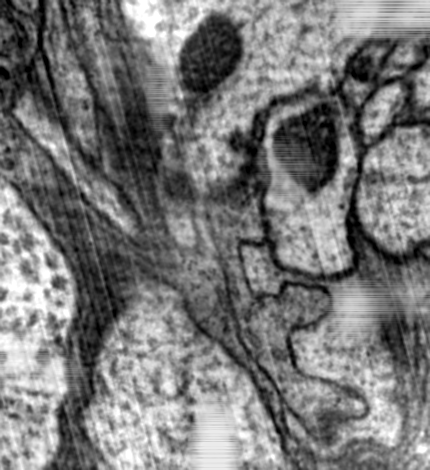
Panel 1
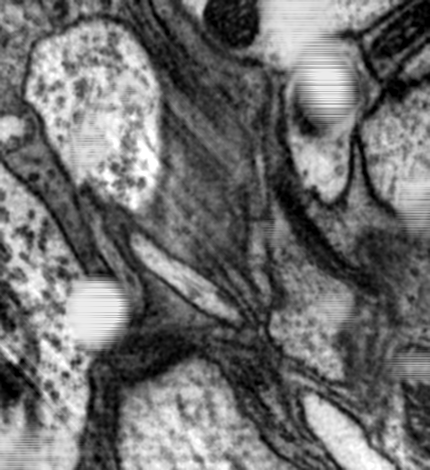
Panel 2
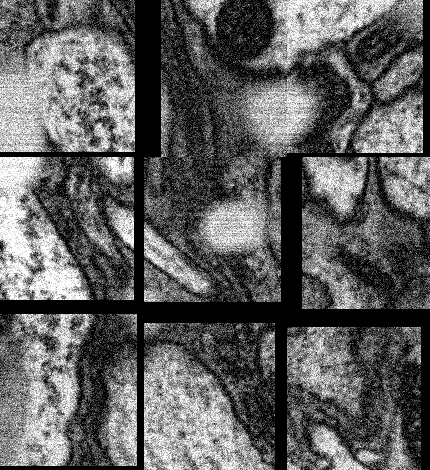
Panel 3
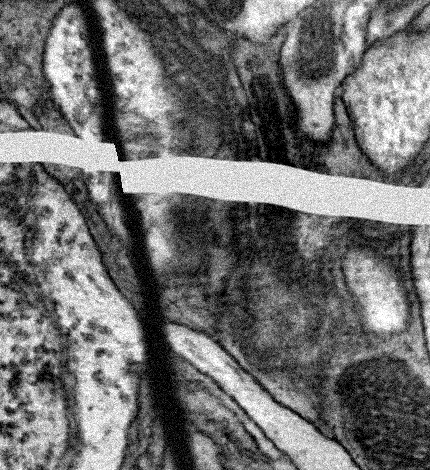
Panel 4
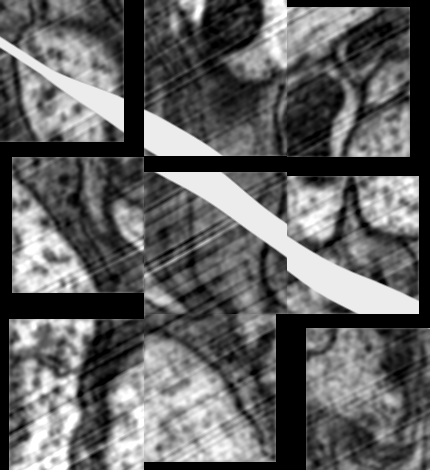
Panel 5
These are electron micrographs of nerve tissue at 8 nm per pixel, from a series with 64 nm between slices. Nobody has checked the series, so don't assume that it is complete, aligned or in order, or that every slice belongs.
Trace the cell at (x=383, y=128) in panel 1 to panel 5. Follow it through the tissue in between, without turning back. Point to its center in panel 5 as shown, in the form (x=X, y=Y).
(x=389, y=81)

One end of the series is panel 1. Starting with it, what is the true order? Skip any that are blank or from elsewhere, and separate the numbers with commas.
1, 5, 3, 2, 4

